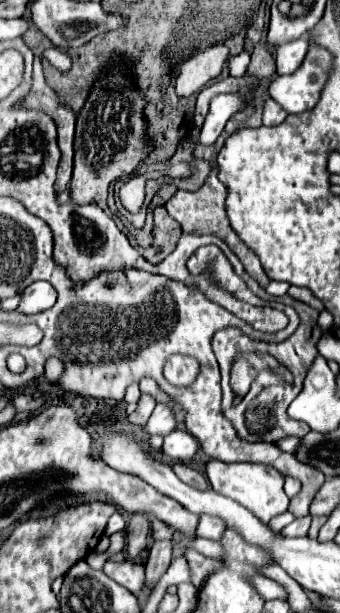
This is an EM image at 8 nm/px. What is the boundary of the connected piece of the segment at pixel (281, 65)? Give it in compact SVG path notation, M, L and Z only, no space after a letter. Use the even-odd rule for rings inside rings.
M294 40L292 44L282 44L276 48L276 74L292 74L306 56L306 40Z

